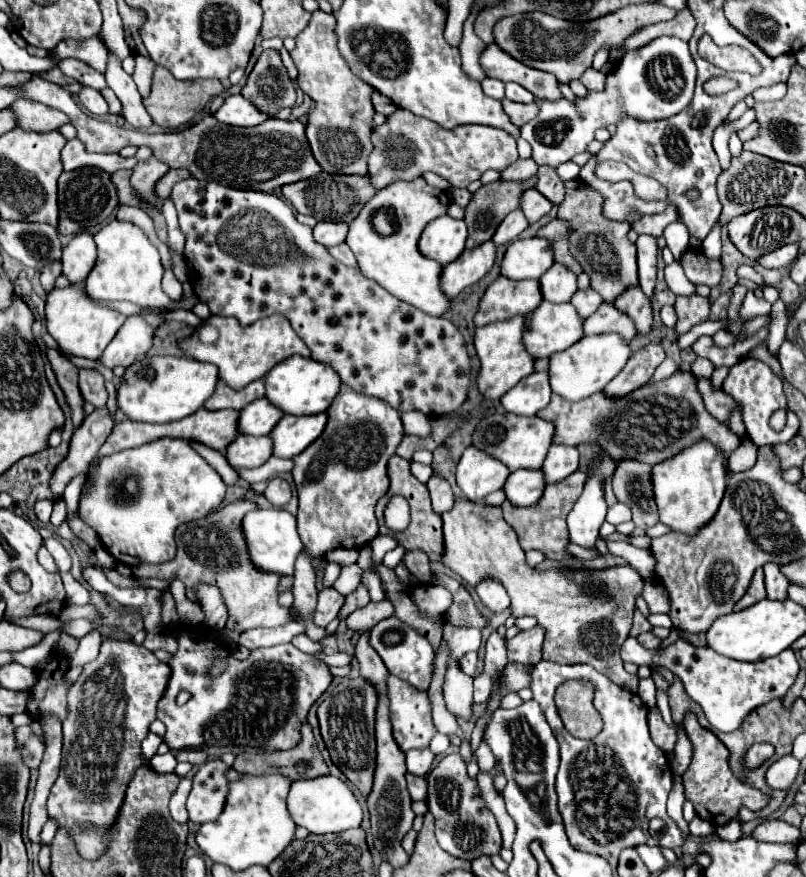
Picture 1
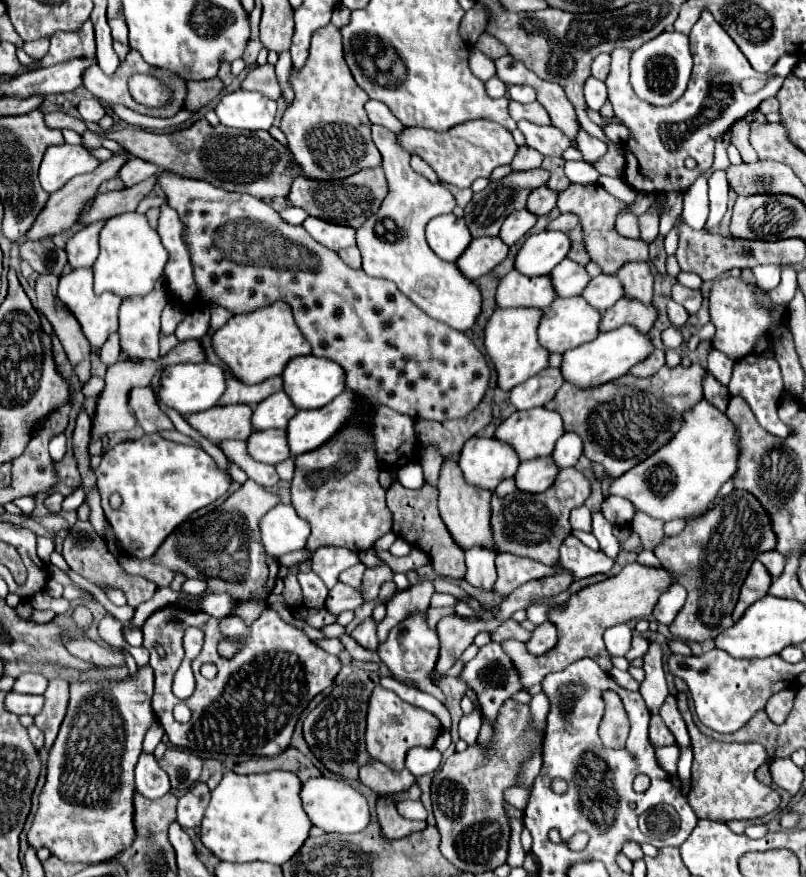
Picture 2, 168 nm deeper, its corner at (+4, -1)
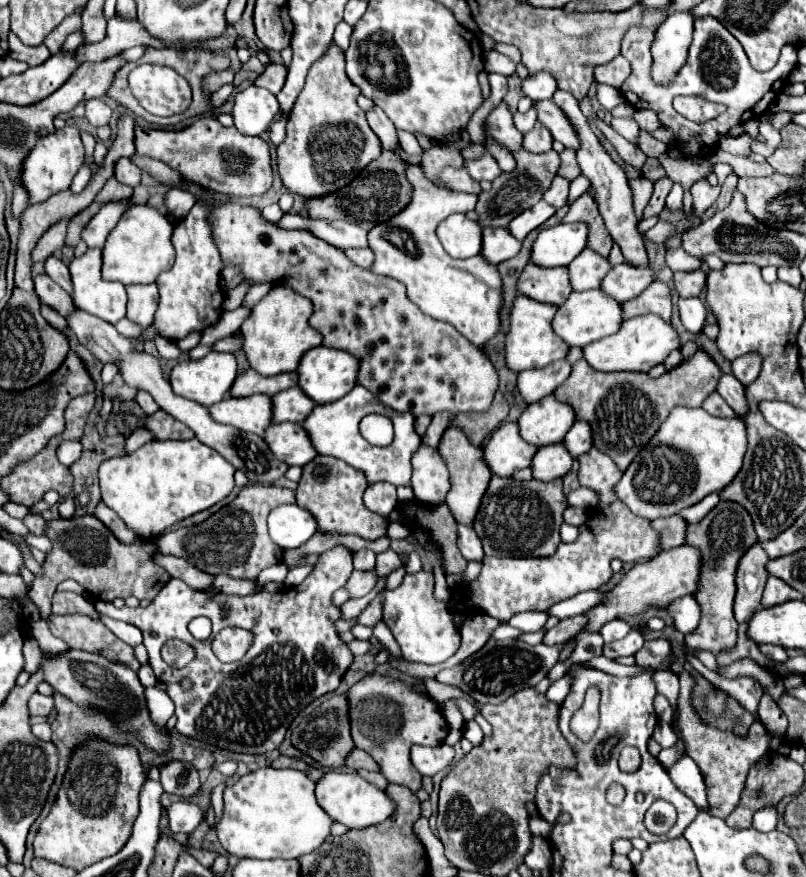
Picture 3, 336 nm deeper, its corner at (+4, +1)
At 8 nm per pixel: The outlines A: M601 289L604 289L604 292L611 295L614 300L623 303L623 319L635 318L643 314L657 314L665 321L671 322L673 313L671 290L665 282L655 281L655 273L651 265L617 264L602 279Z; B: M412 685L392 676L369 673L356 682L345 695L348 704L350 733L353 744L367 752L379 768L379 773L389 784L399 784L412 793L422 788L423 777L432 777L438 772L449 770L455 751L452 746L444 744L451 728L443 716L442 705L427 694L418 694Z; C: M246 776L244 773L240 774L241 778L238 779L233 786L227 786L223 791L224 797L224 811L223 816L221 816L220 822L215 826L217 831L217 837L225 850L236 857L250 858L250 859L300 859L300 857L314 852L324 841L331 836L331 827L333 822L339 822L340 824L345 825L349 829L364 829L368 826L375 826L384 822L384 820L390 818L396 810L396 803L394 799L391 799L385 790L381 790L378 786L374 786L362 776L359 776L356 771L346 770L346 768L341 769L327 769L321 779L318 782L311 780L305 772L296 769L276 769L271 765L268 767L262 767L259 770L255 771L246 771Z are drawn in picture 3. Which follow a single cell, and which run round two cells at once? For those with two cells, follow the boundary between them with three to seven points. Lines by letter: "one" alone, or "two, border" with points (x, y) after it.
A: two, border (654, 281), (631, 299), (622, 302)
B: two, border (443, 743), (432, 746), (415, 744), (410, 749), (410, 761), (413, 767), (423, 776)
C: two, border (317, 782), (314, 788), (316, 801), (333, 821)

